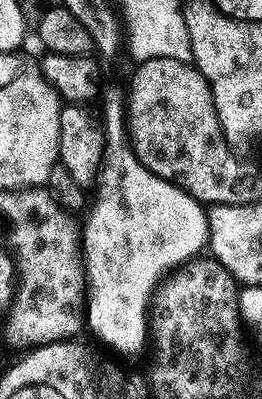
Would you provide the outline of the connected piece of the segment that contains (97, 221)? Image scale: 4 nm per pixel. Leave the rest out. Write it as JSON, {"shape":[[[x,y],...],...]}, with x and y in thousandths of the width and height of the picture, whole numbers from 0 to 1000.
{"shape":[[[466,276],[431,278],[408,293],[401,306],[401,381],[397,416],[405,419],[405,439],[412,449],[408,471],[393,479],[393,491],[366,504],[347,519],[347,531],[332,539],[328,559],[309,574],[309,627],[324,657],[324,689],[340,717],[340,737],[324,749],[324,805],[347,820],[351,830],[382,845],[382,850],[412,860],[439,880],[458,880],[469,890],[515,890],[546,867],[565,867],[569,860],[569,762],[580,757],[584,742],[615,707],[641,684],[668,677],[676,669],[695,669],[702,659],[771,642],[782,622],[798,609],[790,584],[790,531],[779,511],[756,509],[718,479],[695,479],[691,471],[649,459],[637,449],[599,444],[569,424],[553,424],[553,414],[538,414],[538,404],[515,388],[515,376],[500,371],[492,341],[477,316],[477,288]]]}

